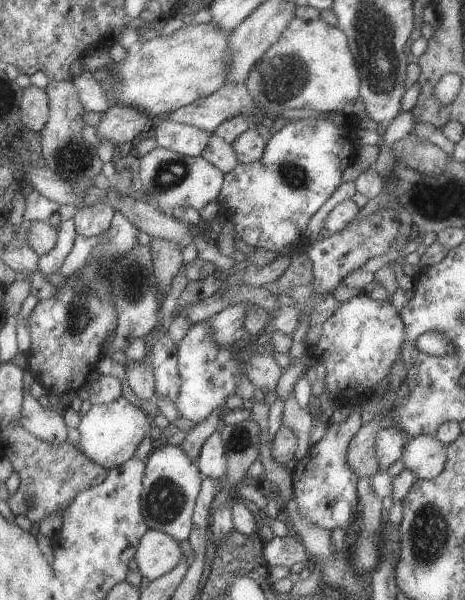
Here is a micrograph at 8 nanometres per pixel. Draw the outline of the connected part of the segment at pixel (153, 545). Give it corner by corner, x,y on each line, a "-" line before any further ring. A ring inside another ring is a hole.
146,530
133,559
142,578
153,580
168,573
181,558
180,544
158,530

